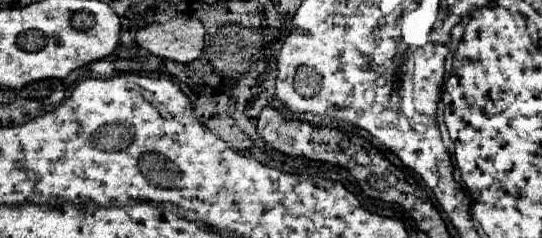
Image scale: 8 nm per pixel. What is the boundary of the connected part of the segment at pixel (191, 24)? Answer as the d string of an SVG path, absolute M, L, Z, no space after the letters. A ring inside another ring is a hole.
M172 18L164 24L140 28L136 44L154 56L188 64L202 54L204 26L198 18Z

